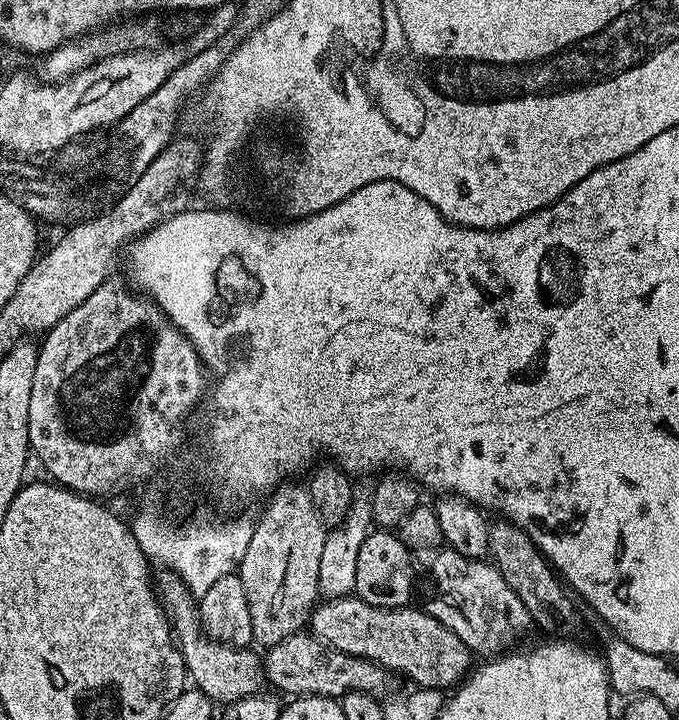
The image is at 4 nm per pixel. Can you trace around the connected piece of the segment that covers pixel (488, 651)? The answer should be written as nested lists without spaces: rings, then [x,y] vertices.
[[[450,547],[437,551],[432,558],[436,597],[426,604],[426,611],[438,618],[442,626],[454,630],[473,654],[481,652],[484,658],[492,658],[515,649],[528,628],[533,627],[532,615],[522,606],[522,598],[510,590],[495,563],[466,558]]]

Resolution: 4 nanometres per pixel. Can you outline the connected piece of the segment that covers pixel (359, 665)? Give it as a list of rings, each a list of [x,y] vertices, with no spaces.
[[[307,631],[297,632],[288,640],[278,642],[267,649],[263,662],[267,683],[273,689],[281,688],[276,689],[281,693],[289,692],[287,695],[292,698],[297,696],[343,698],[349,692],[364,692],[367,696],[380,698],[385,695],[383,692],[394,680],[393,673],[380,664],[330,648]]]

